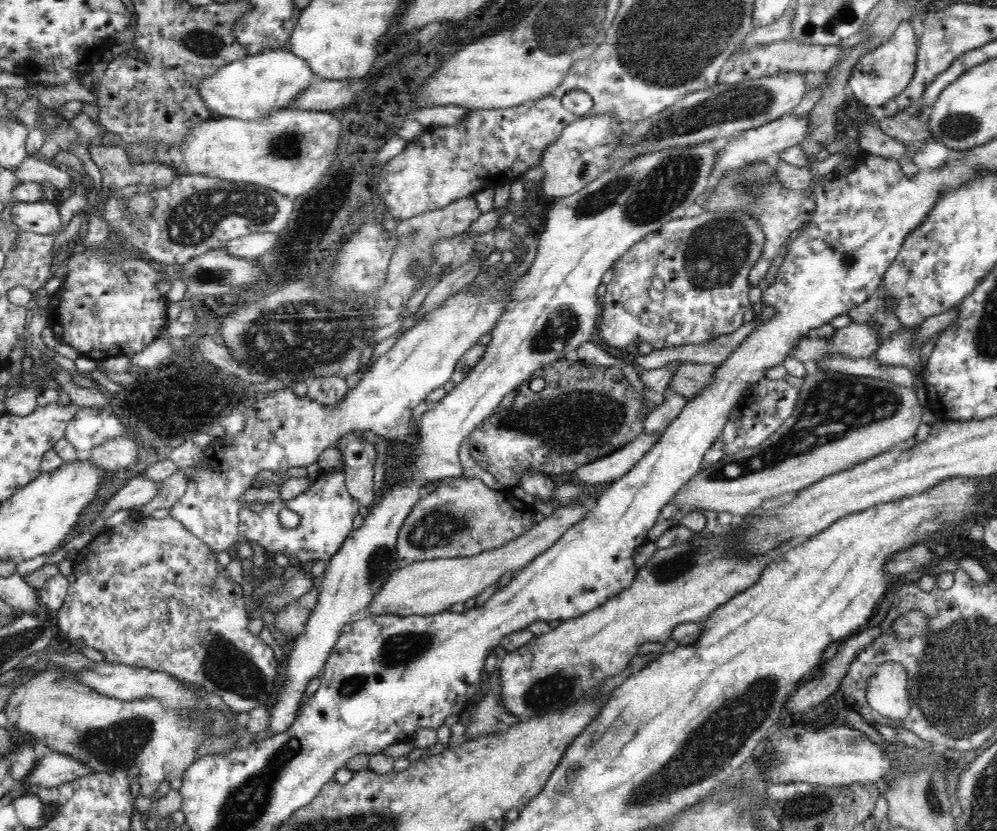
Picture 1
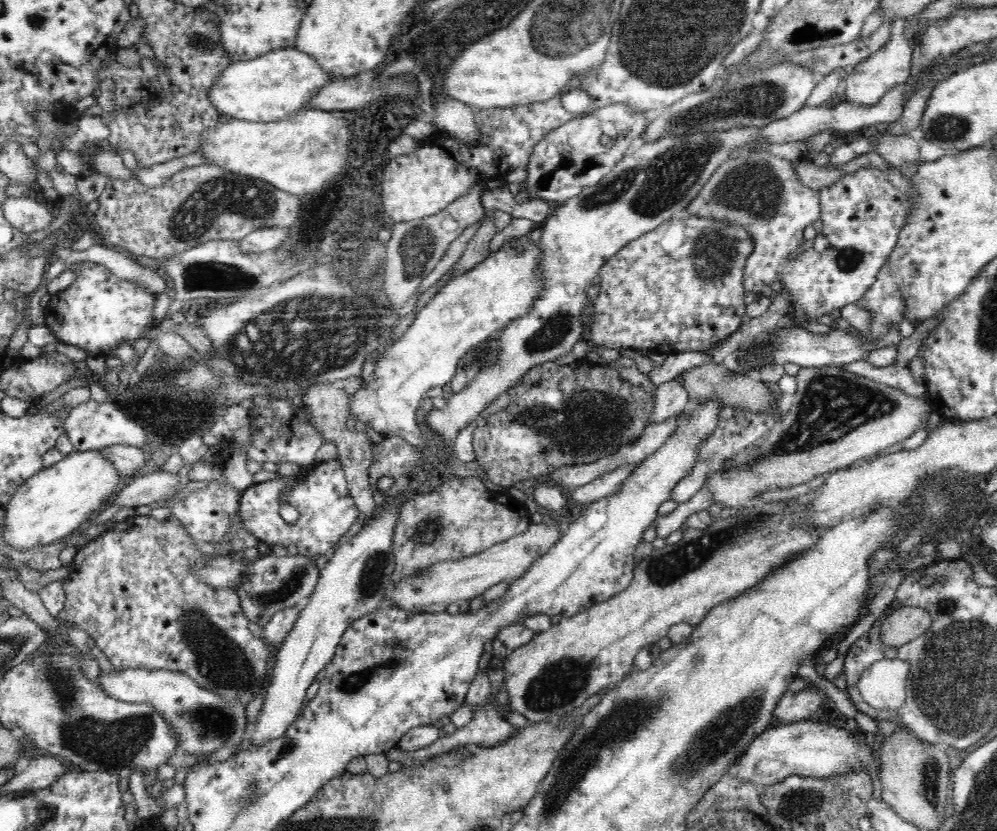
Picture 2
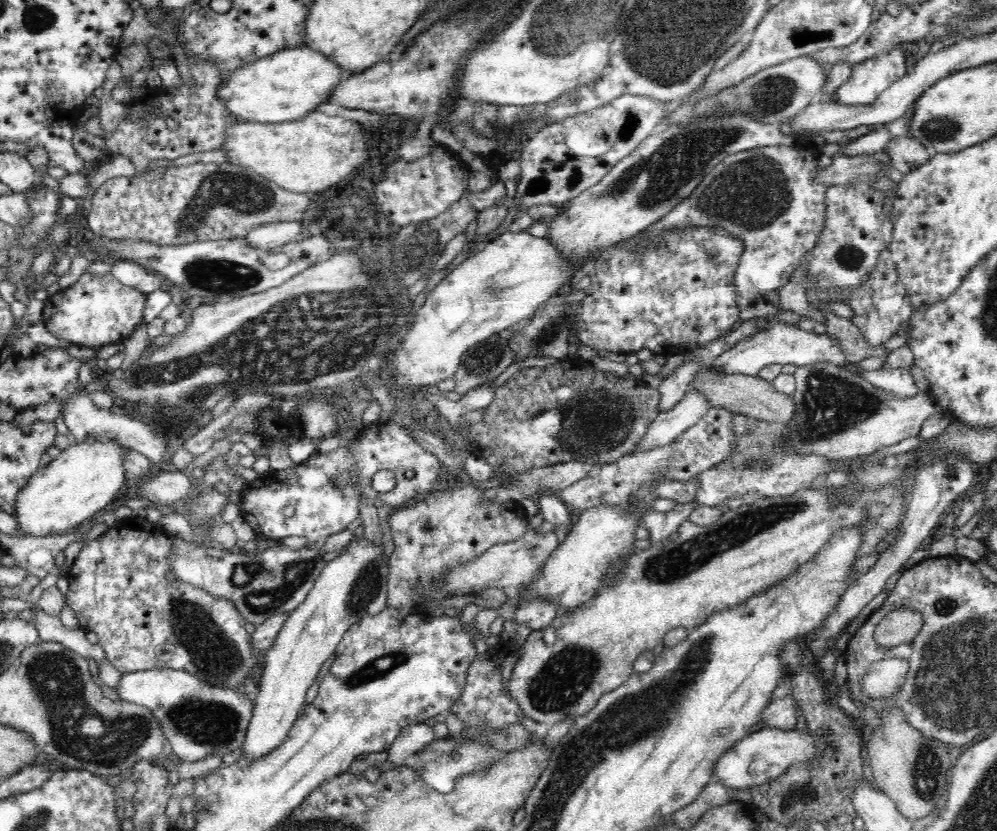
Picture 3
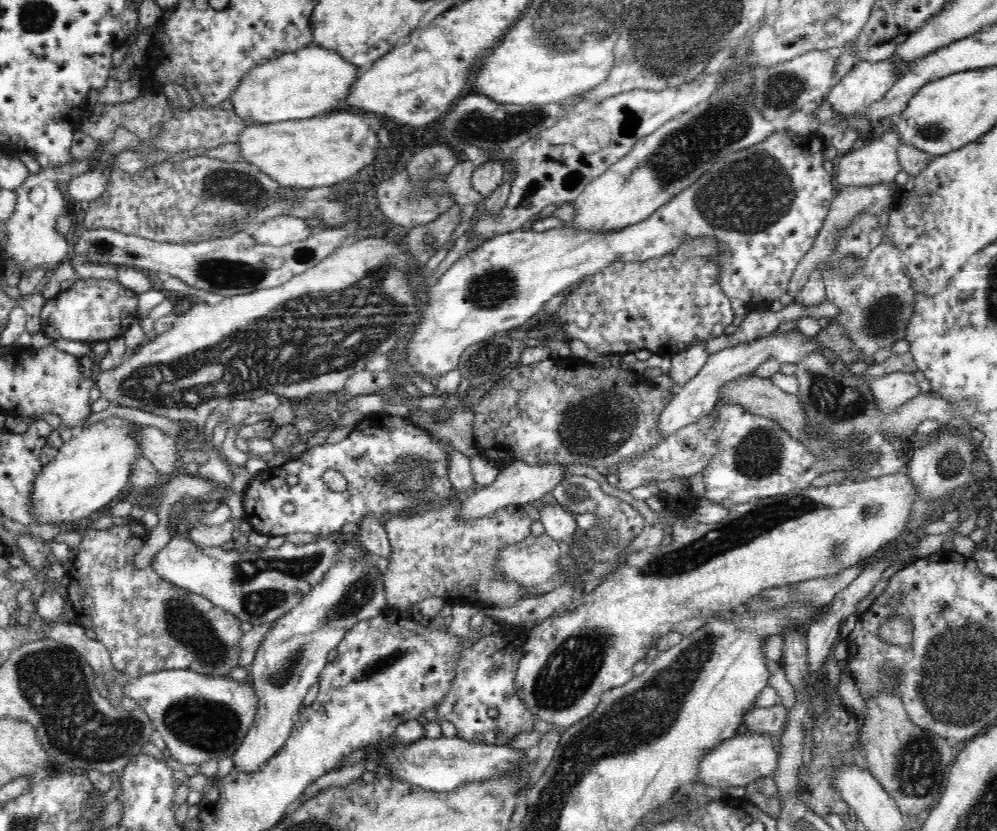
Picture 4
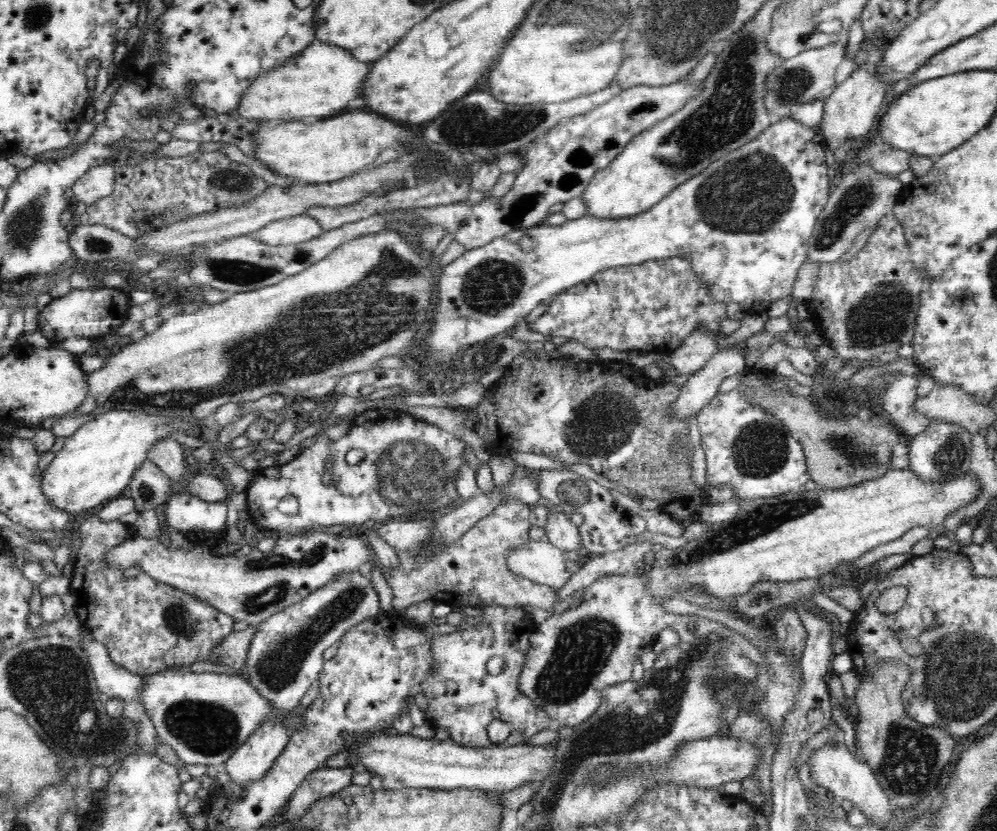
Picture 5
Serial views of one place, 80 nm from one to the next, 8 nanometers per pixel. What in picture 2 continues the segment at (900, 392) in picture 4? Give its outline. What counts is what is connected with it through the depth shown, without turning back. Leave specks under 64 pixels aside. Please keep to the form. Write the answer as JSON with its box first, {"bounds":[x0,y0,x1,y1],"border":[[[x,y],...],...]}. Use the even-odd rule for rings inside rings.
{"bounds":[842,359,928,399],"border":[[[866,359],[844,364],[842,368],[868,380],[903,390],[906,394],[927,399],[928,391],[926,385],[918,384],[914,381],[908,366],[894,364],[878,367]]]}

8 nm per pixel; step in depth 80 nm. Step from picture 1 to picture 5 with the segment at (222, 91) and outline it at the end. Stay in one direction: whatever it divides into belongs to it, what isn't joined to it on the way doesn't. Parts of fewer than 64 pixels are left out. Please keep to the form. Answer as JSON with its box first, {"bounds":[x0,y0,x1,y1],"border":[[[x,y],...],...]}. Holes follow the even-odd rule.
{"bounds":[237,39,370,125],"border":[[[314,39],[306,50],[282,66],[262,72],[242,94],[237,111],[240,117],[271,125],[280,121],[311,120],[338,115],[357,104],[364,92],[370,63],[362,62],[352,51]]]}

